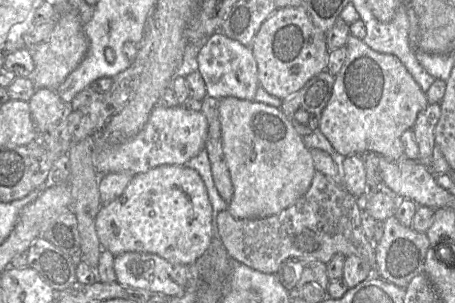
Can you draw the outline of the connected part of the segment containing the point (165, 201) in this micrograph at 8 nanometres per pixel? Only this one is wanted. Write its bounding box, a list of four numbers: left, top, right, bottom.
[95,165,213,265]

